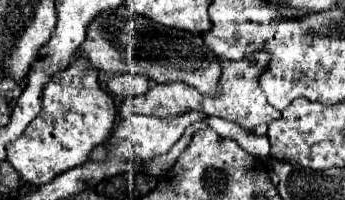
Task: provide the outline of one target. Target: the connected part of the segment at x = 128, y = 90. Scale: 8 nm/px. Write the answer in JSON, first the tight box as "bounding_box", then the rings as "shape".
{"bounding_box":[106,72,150,96],"shape":[[[124,72],[120,76],[112,76],[108,82],[106,82],[108,90],[116,96],[140,96],[144,92],[148,92],[150,88],[150,80],[146,76],[140,76],[140,74],[130,74],[130,72]]]}

